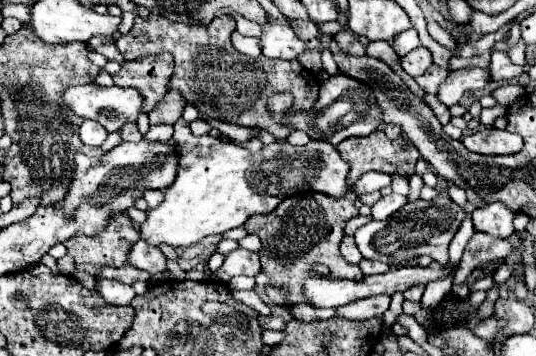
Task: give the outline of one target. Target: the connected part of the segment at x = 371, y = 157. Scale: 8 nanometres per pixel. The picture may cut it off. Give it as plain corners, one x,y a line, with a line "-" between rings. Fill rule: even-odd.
375,130
371,136
365,136
365,138
343,140
337,148
339,148
339,154
343,156
343,160
347,160
351,164
351,170
347,174
347,184
355,184
357,178
369,170
411,176
415,172
415,164
419,160
419,152
415,146
409,146
409,142
405,142
401,136
397,140
389,140
385,136
385,132
381,132
381,130

